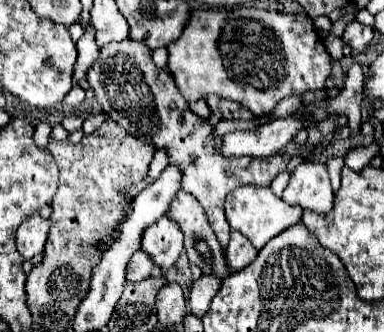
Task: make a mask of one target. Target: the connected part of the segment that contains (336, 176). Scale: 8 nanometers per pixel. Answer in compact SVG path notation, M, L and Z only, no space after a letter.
M343 156L333 157L328 161L328 163L326 163L326 167L328 169L332 189L338 191L341 185L341 170L344 167Z

